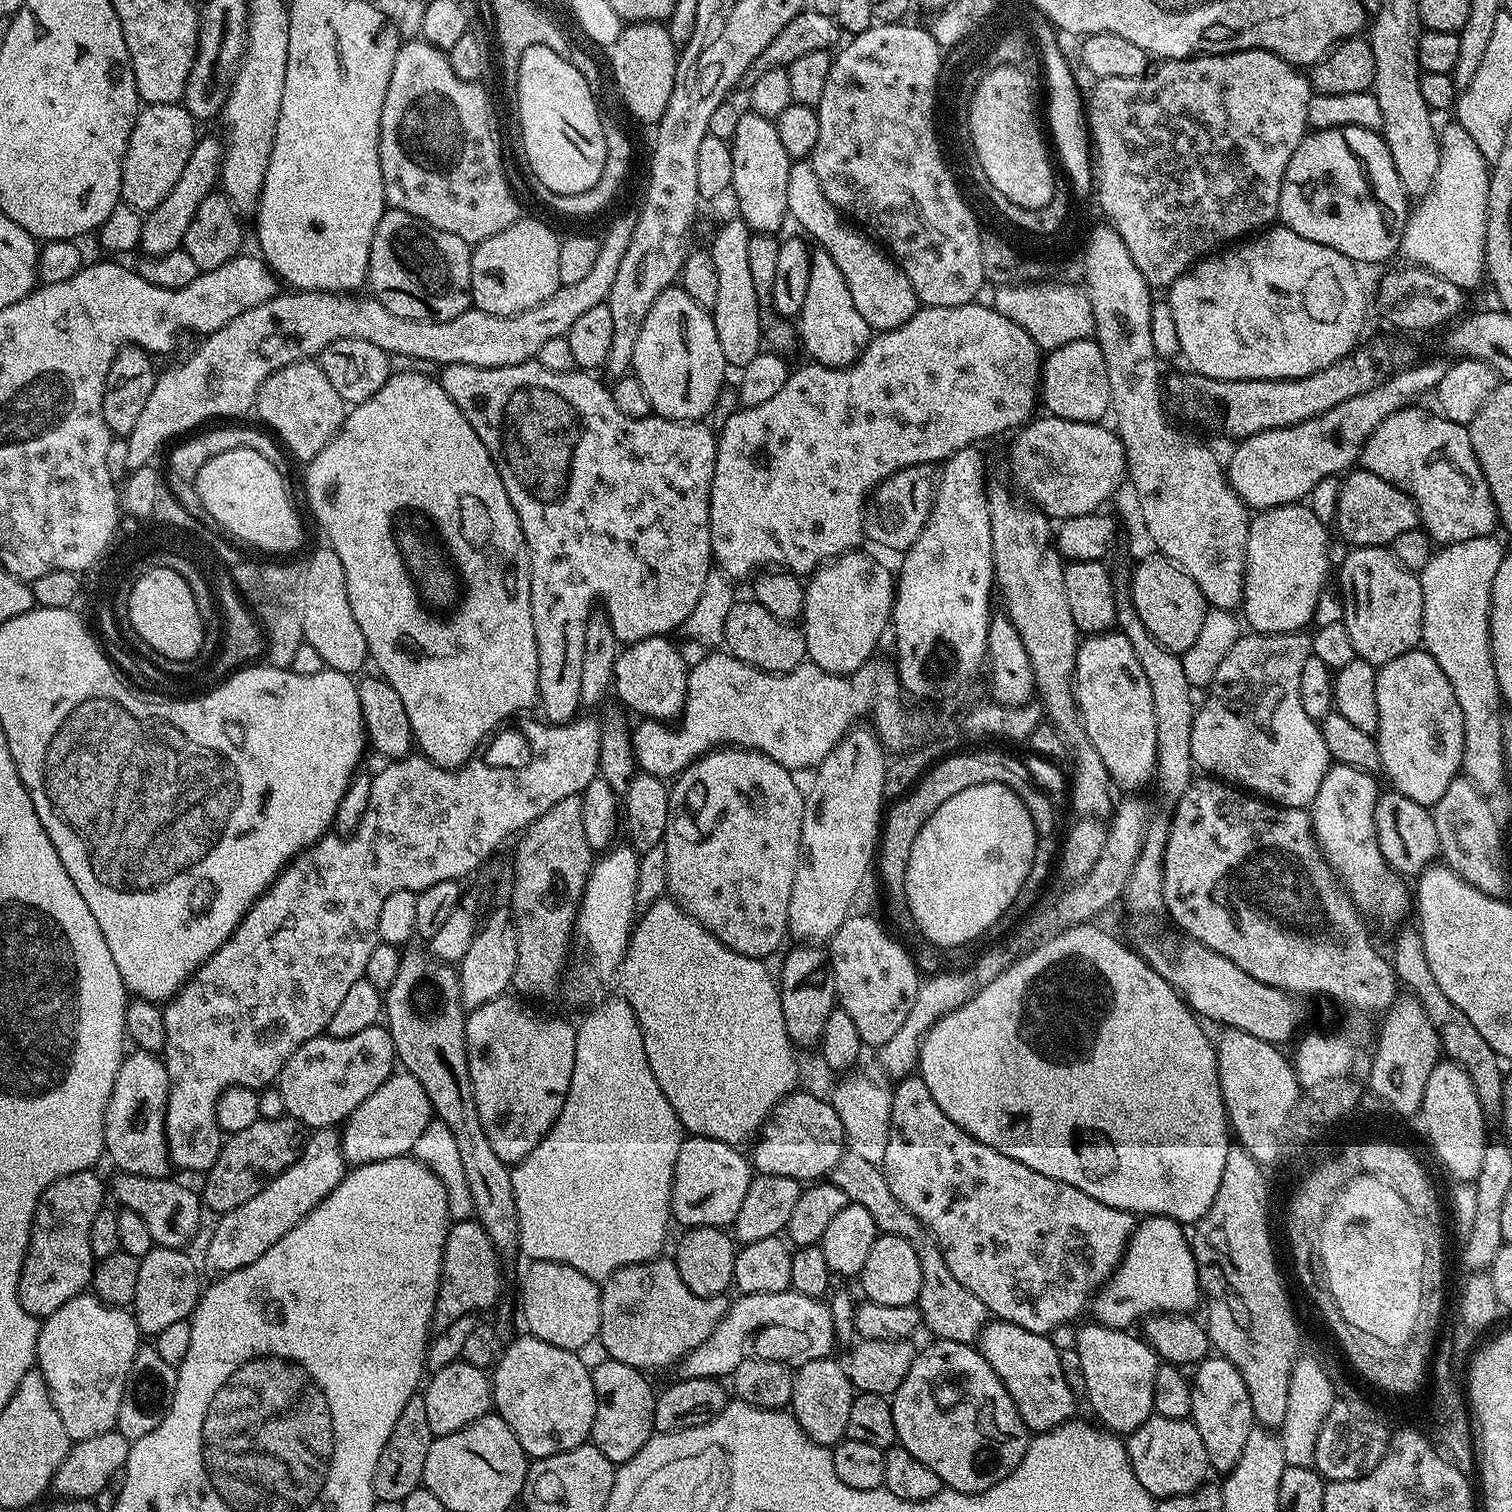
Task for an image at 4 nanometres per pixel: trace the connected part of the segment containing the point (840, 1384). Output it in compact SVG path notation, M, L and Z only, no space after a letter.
M836 1358L811 1360L795 1369L790 1411L811 1440L825 1446L835 1446L846 1437L846 1422L850 1422L853 1395L847 1367L841 1361L839 1364Z

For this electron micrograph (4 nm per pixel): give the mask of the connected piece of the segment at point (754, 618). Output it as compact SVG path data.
M754 598L747 599L737 599L726 616L722 644L730 655L764 672L789 672L805 663L808 651L803 631L795 623L774 618Z

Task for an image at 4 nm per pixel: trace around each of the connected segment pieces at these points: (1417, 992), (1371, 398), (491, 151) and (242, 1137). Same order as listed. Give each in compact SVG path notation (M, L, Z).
M1419 927L1403 928L1399 929L1401 932L1397 934L1396 941L1392 944L1392 952L1390 951L1392 968L1396 972L1399 983L1403 987L1404 984L1408 987L1405 989L1419 1002L1422 1010L1426 1010L1430 1022L1434 1022L1443 1055L1462 1070L1466 1070L1474 1086L1474 1094L1478 1094L1478 1102L1482 1106L1485 1117L1499 1117L1502 1113L1502 1094L1506 1075L1505 1069L1500 1069L1501 1057L1497 1056L1490 1042L1486 1042L1486 1038L1478 1034L1470 1018L1466 1018L1466 1014L1462 1014L1462 1010L1458 1010L1458 1006L1450 1002L1450 997L1442 991L1442 986L1438 986L1438 981L1434 979L1434 974L1430 970L1430 962L1426 962L1426 946L1422 942Z
M1428 360L1425 364L1415 364L1407 370L1393 372L1369 392L1346 398L1346 402L1338 402L1338 406L1330 406L1326 414L1294 426L1262 430L1239 441L1235 445L1236 453L1226 460L1228 485L1252 510L1307 501L1307 496L1327 476L1339 477L1361 459L1364 443L1391 412L1411 408L1427 392L1428 395L1435 393L1438 382L1442 382L1442 374L1446 374L1449 361Z
M422 38L405 39L394 58L394 70L390 70L390 86L386 90L386 102L382 102L382 118L380 119L380 165L382 166L382 182L384 183L384 202L388 208L397 208L414 218L434 226L438 230L446 230L446 234L458 234L470 246L480 244L486 238L506 230L506 226L521 219L520 204L508 185L508 176L504 173L504 164L500 161L502 142L500 132L496 129L496 116L492 113L492 100L484 89L483 83L474 80L463 80L454 74L447 55L441 49L427 44Z
M287 1114L273 1120L258 1119L254 1126L231 1133L221 1146L214 1166L207 1172L203 1203L207 1207L209 1204L216 1214L223 1214L242 1206L242 1202L250 1202L250 1198L258 1194L262 1182L282 1174L282 1170L299 1158L305 1139L304 1125Z

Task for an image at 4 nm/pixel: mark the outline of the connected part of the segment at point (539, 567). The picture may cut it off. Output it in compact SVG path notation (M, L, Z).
M529 362L497 368L446 364L441 372L444 372L438 376L441 386L446 394L450 394L458 410L462 410L466 422L474 426L474 434L478 434L482 446L486 446L490 458L496 463L502 486L506 486L506 494L518 514L530 558L530 618L534 618L534 638L538 642L538 708L544 711L543 719L547 723L568 724L577 719L579 712L576 711L581 711L582 708L582 646L586 638L586 622L597 607L596 600L604 603L601 604L603 611L608 614L608 621L612 623L617 641L630 645L637 640L668 636L675 628L681 629L690 618L698 598L702 597L706 578L714 568L710 542L710 490L714 478L717 433L704 422L667 420L664 416L655 414L630 418L622 414L618 406L614 406L609 385L595 380L592 377L595 375L588 370L551 372L538 362Z

